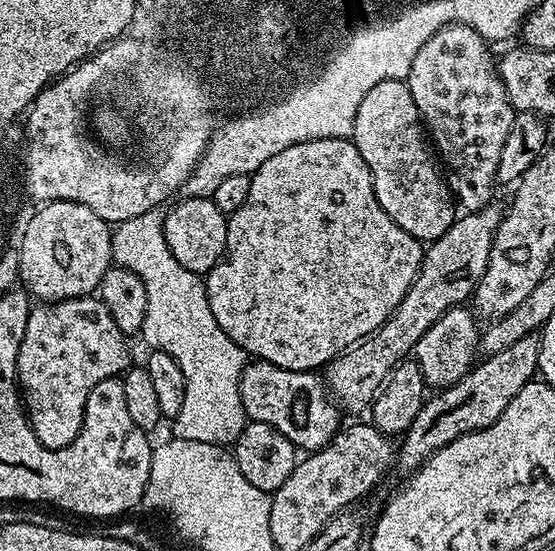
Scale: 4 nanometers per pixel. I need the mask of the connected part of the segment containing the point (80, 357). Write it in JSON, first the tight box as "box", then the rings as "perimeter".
{"box":[17,296,131,451],"perimeter":[[[84,296],[63,299],[58,302],[41,302],[33,306],[27,318],[26,333],[18,351],[17,384],[29,423],[39,443],[57,451],[69,447],[81,431],[86,401],[98,381],[115,378],[131,366],[130,353],[126,345],[127,336],[122,334],[114,317],[98,297]]]}

